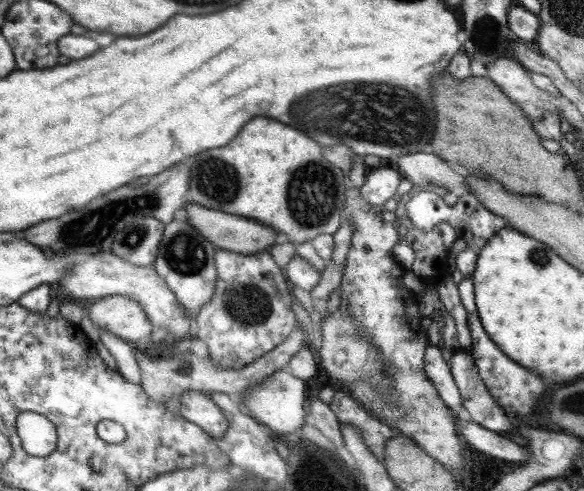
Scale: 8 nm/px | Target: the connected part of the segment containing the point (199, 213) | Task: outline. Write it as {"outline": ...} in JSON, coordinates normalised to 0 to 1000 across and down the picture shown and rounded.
{"outline":[[[327,409],[315,422],[318,430],[318,450],[336,468],[356,495],[370,505],[396,511],[404,517],[428,519],[435,513],[452,509],[454,503],[469,501],[473,473],[459,460],[450,460],[435,448],[380,434],[365,426],[353,426]]]}

